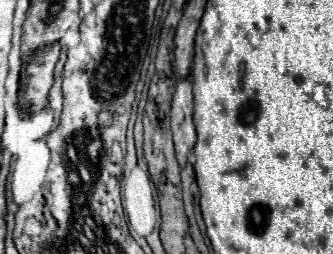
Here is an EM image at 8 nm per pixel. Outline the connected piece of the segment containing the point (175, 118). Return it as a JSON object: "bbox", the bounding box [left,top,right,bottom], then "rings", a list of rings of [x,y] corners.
{"bbox":[171,78,197,166],"rings":[[[181,78],[173,94],[171,130],[173,130],[177,160],[181,166],[185,166],[187,154],[193,150],[195,140],[197,140],[195,126],[193,126],[193,92],[191,92],[189,78]]]}

